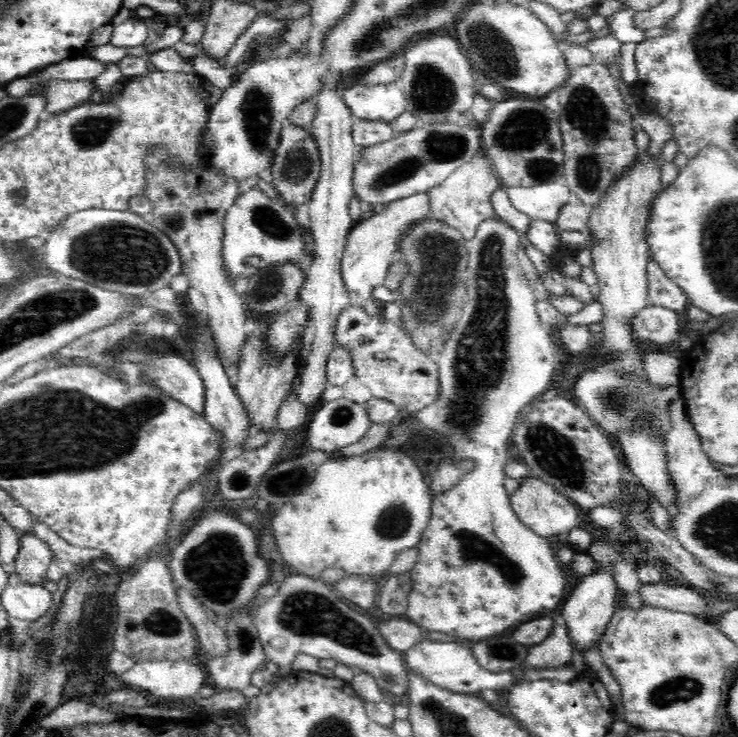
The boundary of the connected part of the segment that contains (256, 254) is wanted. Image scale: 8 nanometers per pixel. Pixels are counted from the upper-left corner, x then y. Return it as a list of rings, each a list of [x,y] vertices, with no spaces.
[[[253,187],[246,194],[238,196],[226,212],[222,244],[222,259],[232,283],[239,280],[241,275],[252,276],[270,266],[298,264],[299,259],[305,255],[305,230],[306,228],[294,219],[291,210],[268,198],[259,188]]]

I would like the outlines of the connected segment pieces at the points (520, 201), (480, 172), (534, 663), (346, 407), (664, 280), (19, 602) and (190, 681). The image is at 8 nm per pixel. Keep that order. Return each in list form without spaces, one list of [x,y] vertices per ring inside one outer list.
[[[556,180],[536,186],[514,186],[505,187],[507,196],[516,210],[528,215],[532,220],[540,219],[554,223],[562,211],[562,208],[569,204],[571,191],[565,181]]]
[[[482,151],[474,160],[456,168],[444,182],[430,188],[427,194],[430,196],[431,216],[443,220],[452,228],[457,228],[462,236],[470,241],[484,220],[497,216],[492,207],[491,195],[501,185],[493,161]]]
[[[560,614],[556,620],[553,632],[548,638],[539,644],[529,646],[530,652],[526,658],[526,666],[523,664],[523,669],[531,668],[562,668],[571,664],[573,645],[568,629],[566,629],[566,621],[564,616]]]
[[[342,397],[312,414],[306,426],[306,440],[314,450],[334,452],[362,439],[371,423],[363,405]]]
[[[650,258],[647,264],[647,296],[650,304],[670,310],[686,310],[690,305],[682,288]]]
[[[8,584],[2,592],[1,603],[10,617],[34,622],[52,607],[52,592],[42,585]]]
[[[193,659],[161,660],[154,662],[139,662],[120,676],[126,688],[142,690],[150,695],[152,701],[160,698],[188,698],[198,696],[200,688],[205,686],[202,668]]]

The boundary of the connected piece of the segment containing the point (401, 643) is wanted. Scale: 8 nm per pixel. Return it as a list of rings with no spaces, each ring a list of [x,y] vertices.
[[[393,618],[380,624],[380,635],[390,646],[390,649],[398,653],[406,652],[423,640],[426,630],[417,626],[406,618]]]

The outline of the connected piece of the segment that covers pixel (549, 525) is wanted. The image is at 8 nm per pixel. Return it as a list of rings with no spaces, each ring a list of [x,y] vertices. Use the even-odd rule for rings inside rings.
[[[530,474],[521,478],[520,488],[510,495],[511,507],[516,511],[518,518],[536,534],[544,538],[548,536],[560,536],[570,532],[572,528],[578,527],[583,521],[578,517],[576,506],[567,496],[558,492],[553,484],[548,484],[541,478]]]

